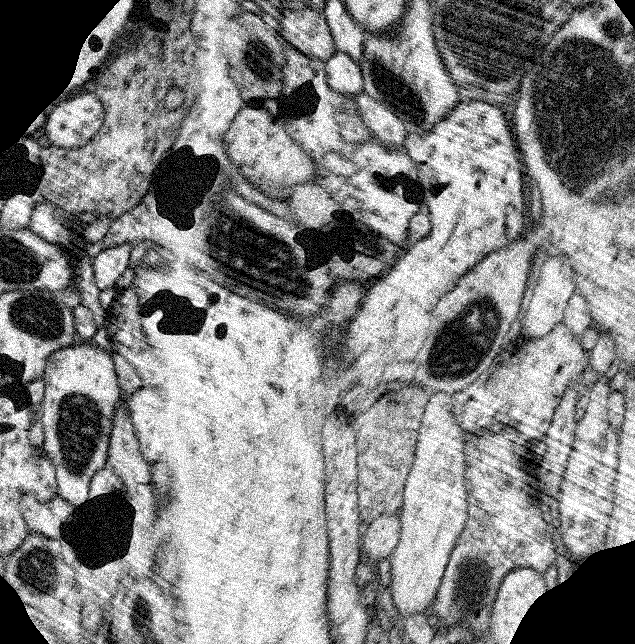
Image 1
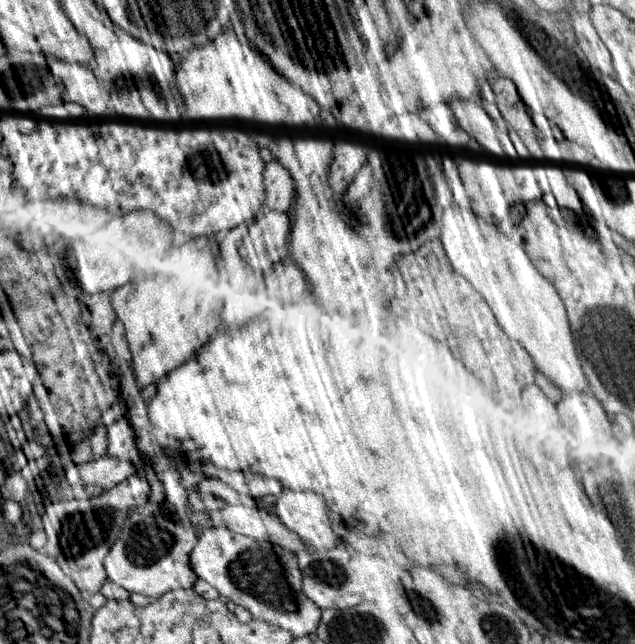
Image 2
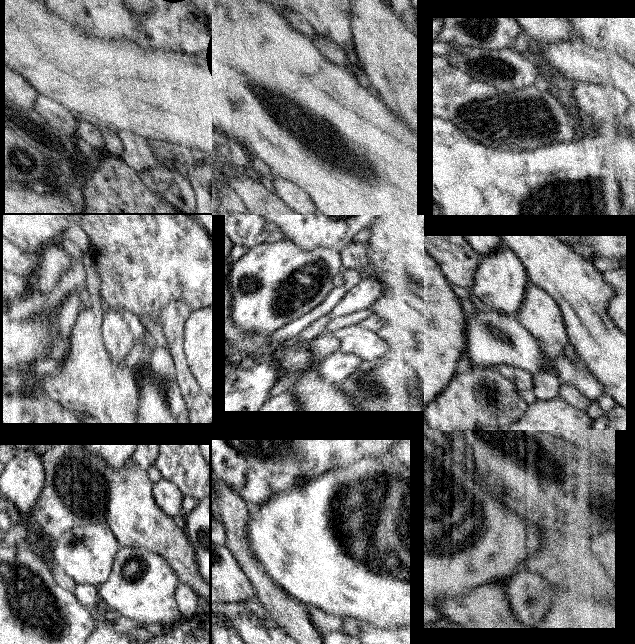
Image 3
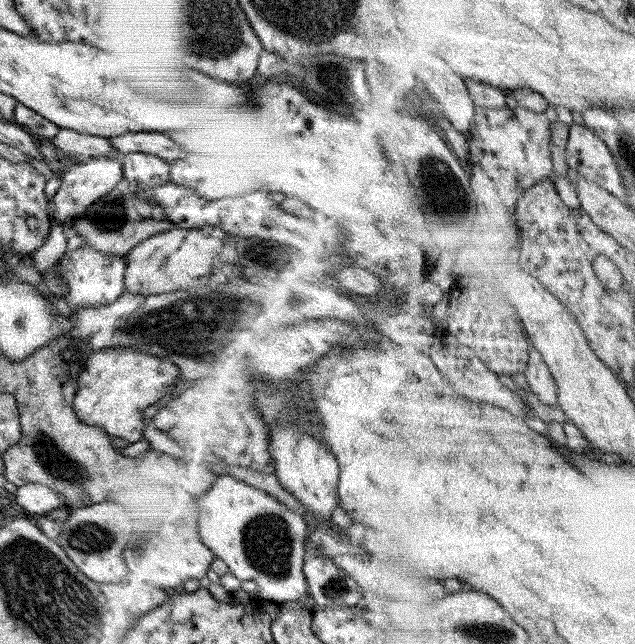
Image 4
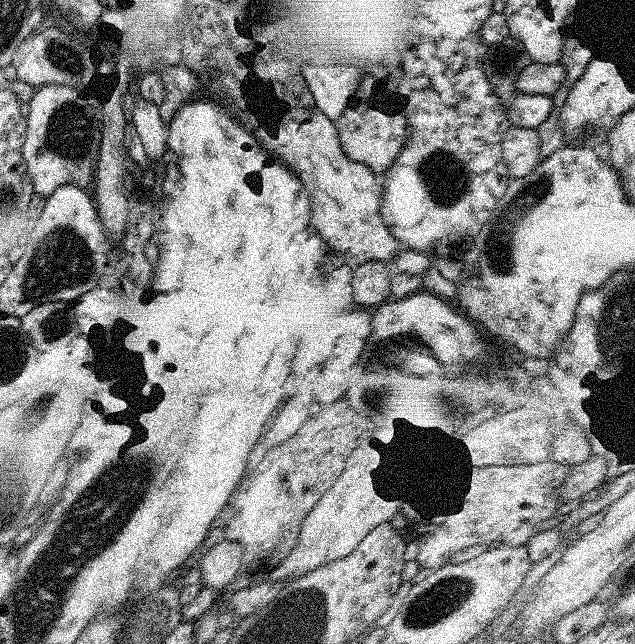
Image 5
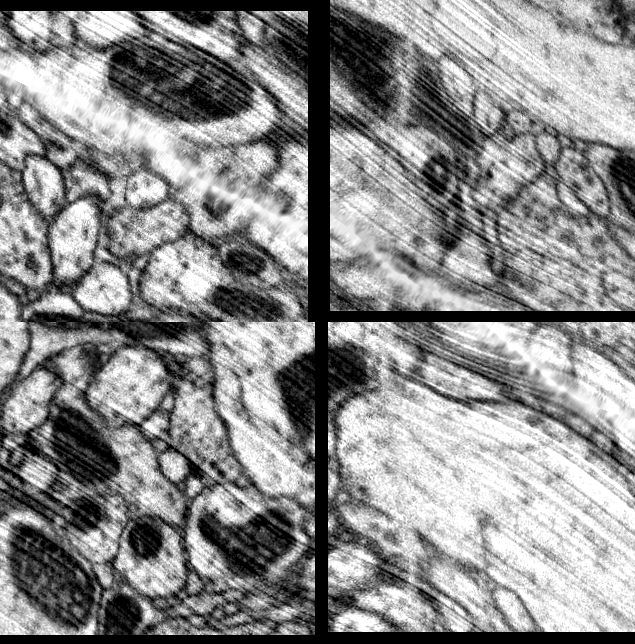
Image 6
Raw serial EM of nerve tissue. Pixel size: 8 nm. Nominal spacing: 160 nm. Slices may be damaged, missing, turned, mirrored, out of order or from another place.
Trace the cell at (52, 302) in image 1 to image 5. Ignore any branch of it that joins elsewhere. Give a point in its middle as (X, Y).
(63, 132)

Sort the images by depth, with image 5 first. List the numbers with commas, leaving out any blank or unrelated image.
5, 2, 1, 4, 6, 3

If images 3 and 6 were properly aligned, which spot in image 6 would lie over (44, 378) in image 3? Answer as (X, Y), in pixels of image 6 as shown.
(480, 383)

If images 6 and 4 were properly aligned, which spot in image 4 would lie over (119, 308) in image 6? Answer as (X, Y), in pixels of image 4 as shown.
(117, 295)

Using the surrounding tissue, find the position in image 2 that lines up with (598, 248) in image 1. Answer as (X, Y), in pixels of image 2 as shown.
(420, 75)

